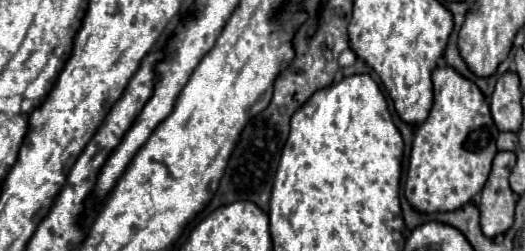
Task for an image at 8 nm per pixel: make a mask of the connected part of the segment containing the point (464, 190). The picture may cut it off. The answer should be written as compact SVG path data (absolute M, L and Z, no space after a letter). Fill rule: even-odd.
M449 66L433 70L433 108L429 118L417 126L407 170L405 198L423 214L453 212L479 194L497 154L497 126L481 90Z

